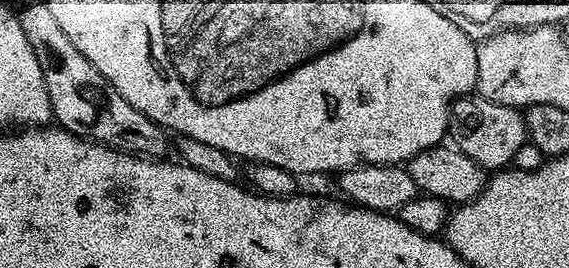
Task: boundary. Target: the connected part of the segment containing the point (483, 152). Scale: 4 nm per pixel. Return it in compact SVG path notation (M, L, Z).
M477 93L458 98L452 104L448 134L451 136L452 146L467 153L471 161L475 161L489 173L508 168L515 152L519 150L519 145L527 141L525 116L518 108L492 103L489 99L482 99Z

